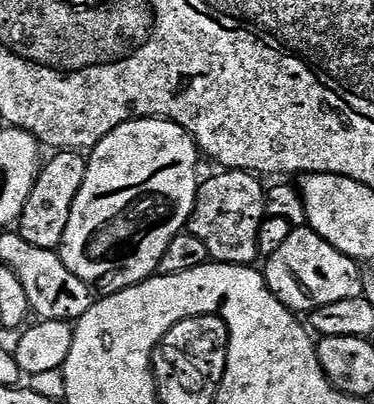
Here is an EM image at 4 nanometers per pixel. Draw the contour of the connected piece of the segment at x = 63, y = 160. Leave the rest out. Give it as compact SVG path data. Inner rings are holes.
M58 151L53 156L47 165L45 162L39 168L32 195L28 195L28 203L24 203L24 211L16 222L16 231L28 239L32 247L57 250L64 239L68 215L72 215L72 203L80 191L80 183L84 183L87 158L78 151Z

